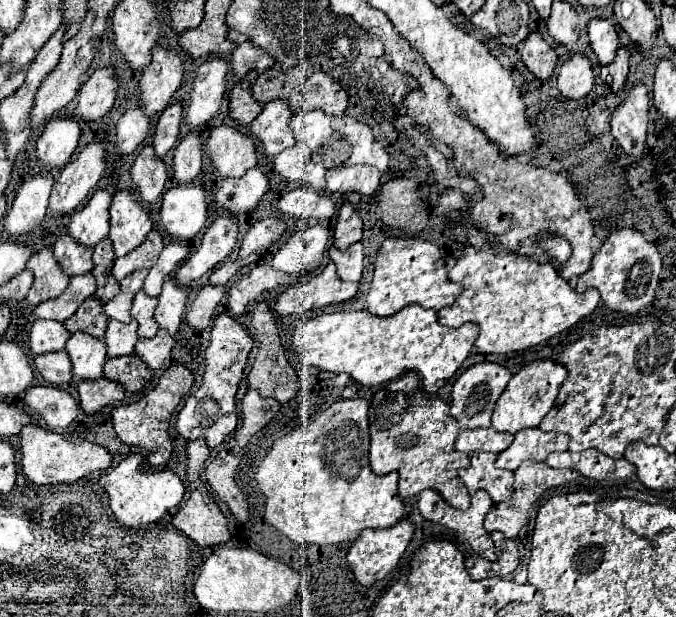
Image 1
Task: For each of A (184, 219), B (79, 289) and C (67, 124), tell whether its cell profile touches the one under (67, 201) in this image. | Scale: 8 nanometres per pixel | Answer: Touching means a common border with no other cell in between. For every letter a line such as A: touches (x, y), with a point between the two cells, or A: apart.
A: apart
B: apart
C: touches (64, 165)

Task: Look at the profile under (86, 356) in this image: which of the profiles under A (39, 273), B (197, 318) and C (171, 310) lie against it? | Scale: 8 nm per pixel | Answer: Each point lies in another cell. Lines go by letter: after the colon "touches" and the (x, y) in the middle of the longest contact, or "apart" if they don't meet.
A: apart
B: apart
C: apart

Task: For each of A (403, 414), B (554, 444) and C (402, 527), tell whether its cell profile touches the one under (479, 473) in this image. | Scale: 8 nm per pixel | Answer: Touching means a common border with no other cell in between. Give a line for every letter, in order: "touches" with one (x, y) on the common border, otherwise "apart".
A: touches (469, 463)
B: touches (500, 467)
C: apart

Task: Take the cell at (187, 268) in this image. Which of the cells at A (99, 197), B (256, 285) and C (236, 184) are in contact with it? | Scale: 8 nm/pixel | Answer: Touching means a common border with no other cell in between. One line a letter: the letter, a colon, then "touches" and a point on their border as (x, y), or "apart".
A: apart
B: apart
C: touches (229, 214)

